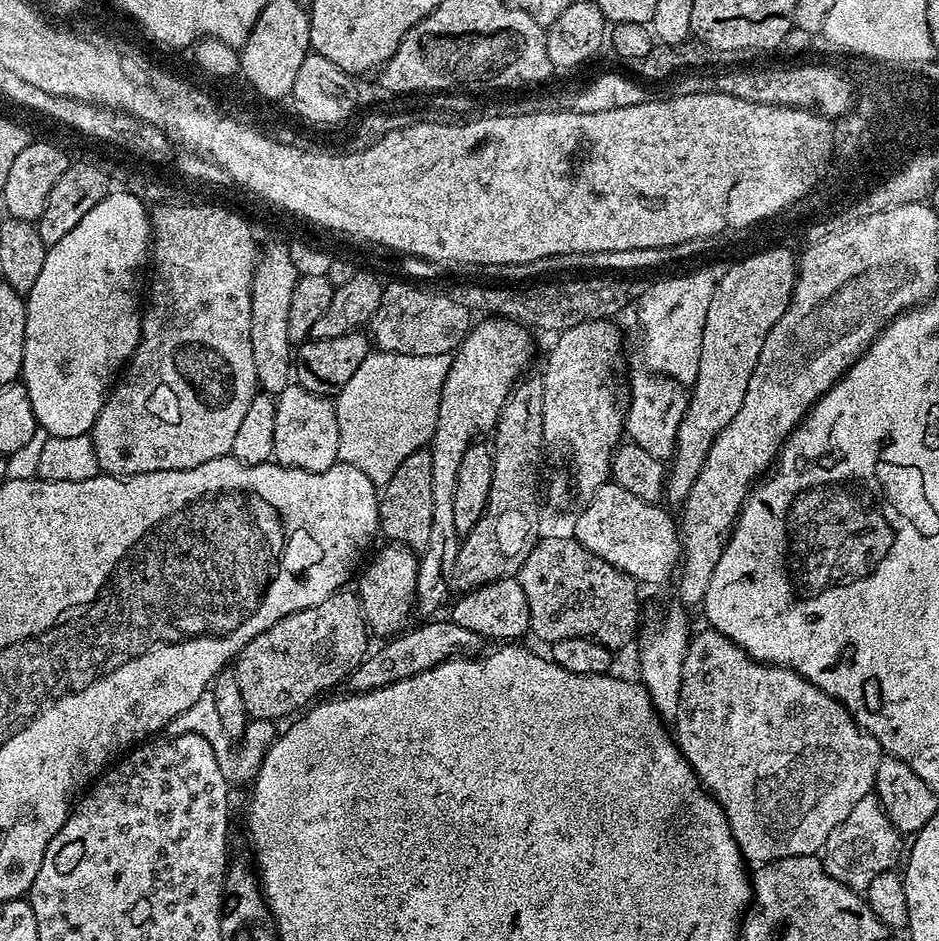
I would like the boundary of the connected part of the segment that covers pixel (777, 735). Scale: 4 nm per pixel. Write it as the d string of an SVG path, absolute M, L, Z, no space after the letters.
M717 630L707 631L697 631L691 637L685 664L682 666L680 712L674 721L674 739L680 746L680 752L687 757L693 771L722 806L728 818L728 825L732 827L732 836L735 837L740 853L747 861L753 860L753 865L759 866L771 864L772 861L782 858L817 855L832 831L842 822L846 822L846 814L850 814L850 810L854 810L854 806L858 806L858 802L862 802L862 798L866 798L875 789L878 762L882 755L880 744L856 723L855 717L840 701L823 692L805 676L798 675L793 668L754 660L729 636L724 636Z

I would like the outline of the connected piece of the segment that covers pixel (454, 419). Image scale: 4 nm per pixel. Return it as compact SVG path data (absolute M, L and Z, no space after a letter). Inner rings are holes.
M484 318L473 323L468 330L468 336L463 340L452 356L452 365L446 374L446 382L442 386L440 405L438 406L438 422L430 441L432 453L432 507L430 521L430 542L426 542L422 555L418 560L416 575L416 599L414 601L415 615L420 618L432 618L444 604L444 599L450 596L448 583L450 573L454 570L454 562L458 559L458 550L462 533L454 527L454 486L458 482L458 466L462 463L462 454L474 443L483 432L491 433L500 417L502 406L513 388L520 383L522 377L529 371L528 363L532 360L532 336L523 323L501 318Z

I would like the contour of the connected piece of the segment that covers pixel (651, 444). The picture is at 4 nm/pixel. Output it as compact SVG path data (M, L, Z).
M643 371L632 376L632 397L628 404L626 400L626 436L631 443L642 446L646 454L654 454L654 458L668 462L676 453L676 439L688 409L689 393L685 385L677 384L669 376Z

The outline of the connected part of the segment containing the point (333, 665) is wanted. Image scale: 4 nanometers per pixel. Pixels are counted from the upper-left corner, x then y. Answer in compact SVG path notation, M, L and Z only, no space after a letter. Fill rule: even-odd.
M338 591L330 598L318 602L318 606L310 606L274 622L270 630L262 630L262 634L258 634L238 653L234 660L238 690L242 693L242 702L246 702L246 710L251 719L280 722L283 716L291 717L299 713L321 694L331 693L328 691L335 684L343 685L350 673L363 662L370 651L370 629L364 619L359 595L355 591L348 591Z

